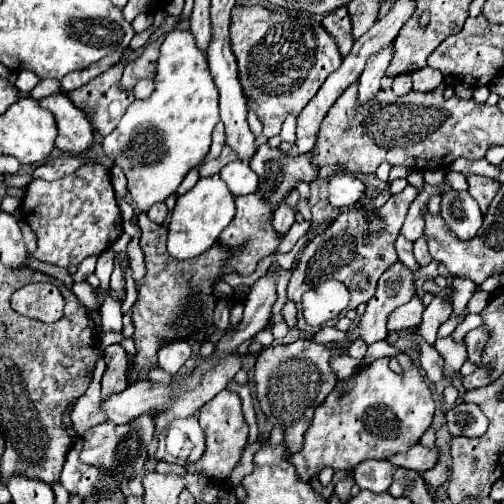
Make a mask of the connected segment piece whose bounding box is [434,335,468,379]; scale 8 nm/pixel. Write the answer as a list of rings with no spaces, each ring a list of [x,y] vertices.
[[[448,335],[448,337],[438,337],[434,347],[444,359],[444,377],[452,379],[460,371],[462,363],[468,359],[464,343],[462,341],[454,341],[454,337]]]

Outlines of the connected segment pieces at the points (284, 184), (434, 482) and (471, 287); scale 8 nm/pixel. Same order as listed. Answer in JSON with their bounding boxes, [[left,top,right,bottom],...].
[[250,145,318,209],[422,463,448,489],[451,278,477,317]]

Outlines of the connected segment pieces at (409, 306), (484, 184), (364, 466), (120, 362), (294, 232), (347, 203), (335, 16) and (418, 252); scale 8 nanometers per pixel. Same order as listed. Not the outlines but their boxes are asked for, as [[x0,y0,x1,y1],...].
[[388,293,426,331],[468,175,498,213],[354,461,394,493],[102,343,128,399],[275,221,310,254],[328,173,364,209],[322,7,352,57],[414,237,432,265]]

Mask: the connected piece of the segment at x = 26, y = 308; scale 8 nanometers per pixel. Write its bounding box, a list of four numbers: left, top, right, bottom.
[12,283,64,323]

